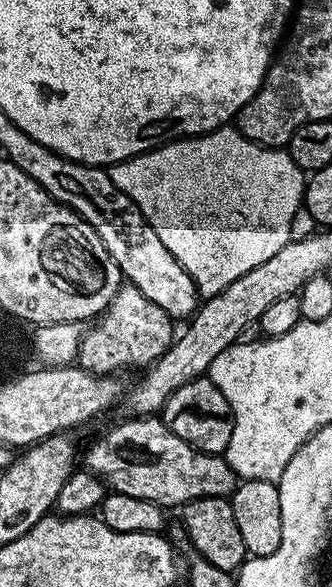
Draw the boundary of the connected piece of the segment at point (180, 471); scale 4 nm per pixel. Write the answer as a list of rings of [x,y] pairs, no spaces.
[[[129,416],[97,438],[85,454],[84,465],[114,494],[151,500],[156,506],[184,507],[196,498],[223,498],[239,485],[236,471],[220,454],[204,454],[179,440],[157,416]]]

